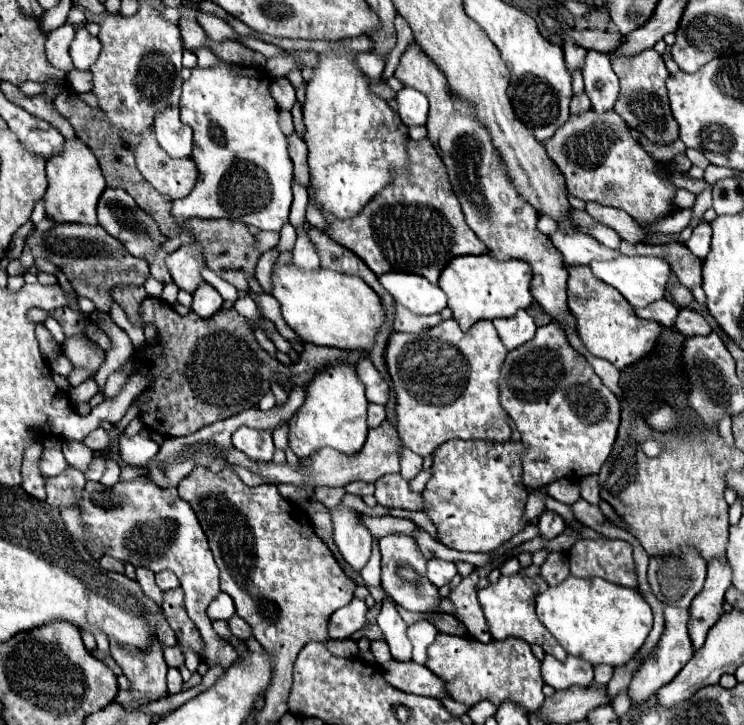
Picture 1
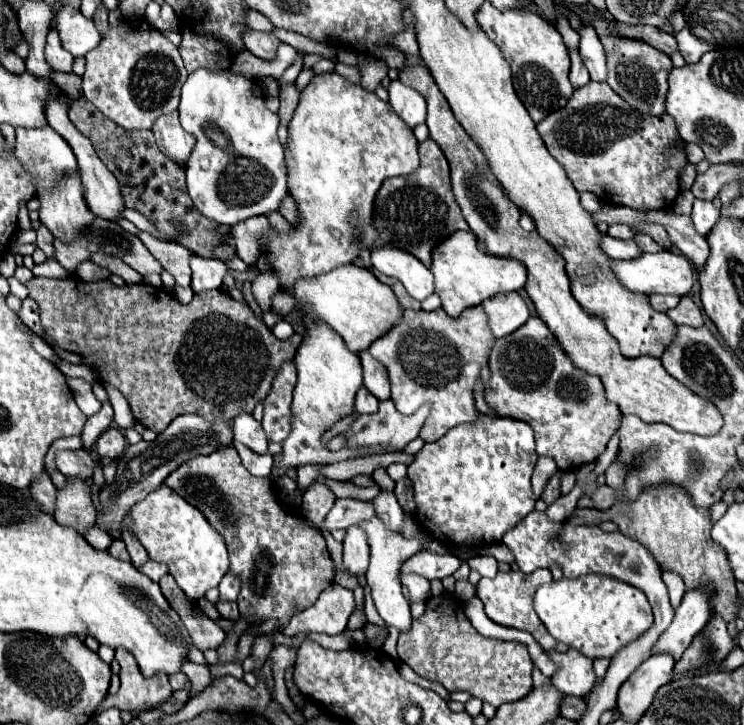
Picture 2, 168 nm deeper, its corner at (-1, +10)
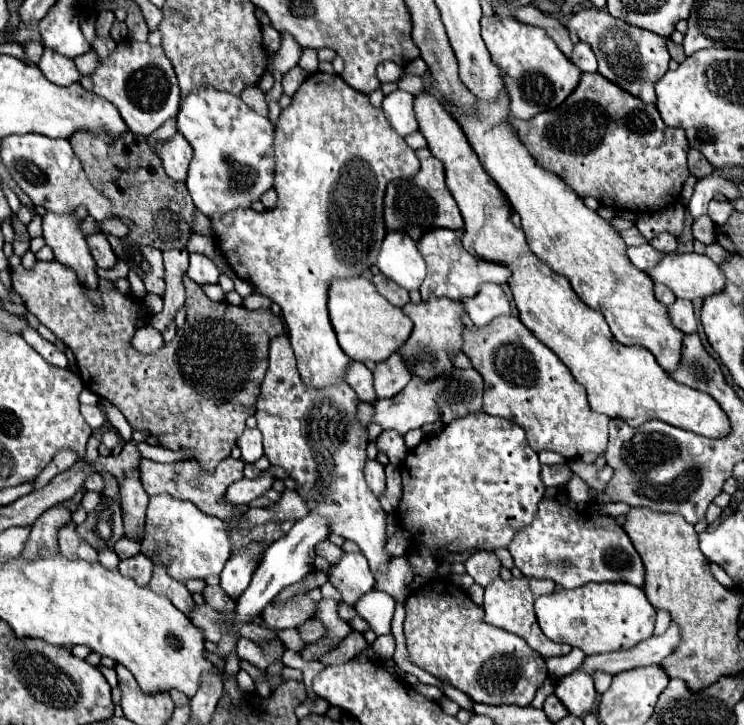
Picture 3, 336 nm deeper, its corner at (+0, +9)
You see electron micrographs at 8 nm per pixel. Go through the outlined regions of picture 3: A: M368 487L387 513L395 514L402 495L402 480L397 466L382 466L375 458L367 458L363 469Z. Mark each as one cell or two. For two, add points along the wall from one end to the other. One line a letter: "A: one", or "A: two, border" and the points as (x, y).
A: two, border (385, 467), (384, 489), (377, 496)

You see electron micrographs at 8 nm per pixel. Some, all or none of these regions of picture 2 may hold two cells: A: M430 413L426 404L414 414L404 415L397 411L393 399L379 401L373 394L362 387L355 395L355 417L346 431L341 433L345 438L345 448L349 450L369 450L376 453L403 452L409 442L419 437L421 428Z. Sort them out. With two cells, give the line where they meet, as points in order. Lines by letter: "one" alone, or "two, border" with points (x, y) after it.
A: two, border (380, 401), (376, 411), (355, 414)

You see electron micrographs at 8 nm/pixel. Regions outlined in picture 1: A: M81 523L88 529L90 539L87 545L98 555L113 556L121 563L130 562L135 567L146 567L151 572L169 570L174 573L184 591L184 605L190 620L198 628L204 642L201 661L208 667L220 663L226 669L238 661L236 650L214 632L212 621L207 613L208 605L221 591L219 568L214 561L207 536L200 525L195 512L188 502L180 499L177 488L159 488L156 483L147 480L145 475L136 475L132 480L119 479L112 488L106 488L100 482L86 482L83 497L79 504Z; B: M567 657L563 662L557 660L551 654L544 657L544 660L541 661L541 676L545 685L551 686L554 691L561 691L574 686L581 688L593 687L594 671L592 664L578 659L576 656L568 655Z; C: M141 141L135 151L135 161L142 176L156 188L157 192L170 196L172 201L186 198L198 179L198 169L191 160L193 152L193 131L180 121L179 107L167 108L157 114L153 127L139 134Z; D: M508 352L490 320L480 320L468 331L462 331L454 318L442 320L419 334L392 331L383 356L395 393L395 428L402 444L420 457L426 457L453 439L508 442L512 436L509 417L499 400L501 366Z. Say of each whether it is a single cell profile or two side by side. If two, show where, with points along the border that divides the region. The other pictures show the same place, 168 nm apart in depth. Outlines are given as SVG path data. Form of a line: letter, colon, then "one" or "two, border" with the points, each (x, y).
A: one
B: one
C: two, border (153, 127), (156, 142), (170, 156), (174, 158), (190, 157)
D: one

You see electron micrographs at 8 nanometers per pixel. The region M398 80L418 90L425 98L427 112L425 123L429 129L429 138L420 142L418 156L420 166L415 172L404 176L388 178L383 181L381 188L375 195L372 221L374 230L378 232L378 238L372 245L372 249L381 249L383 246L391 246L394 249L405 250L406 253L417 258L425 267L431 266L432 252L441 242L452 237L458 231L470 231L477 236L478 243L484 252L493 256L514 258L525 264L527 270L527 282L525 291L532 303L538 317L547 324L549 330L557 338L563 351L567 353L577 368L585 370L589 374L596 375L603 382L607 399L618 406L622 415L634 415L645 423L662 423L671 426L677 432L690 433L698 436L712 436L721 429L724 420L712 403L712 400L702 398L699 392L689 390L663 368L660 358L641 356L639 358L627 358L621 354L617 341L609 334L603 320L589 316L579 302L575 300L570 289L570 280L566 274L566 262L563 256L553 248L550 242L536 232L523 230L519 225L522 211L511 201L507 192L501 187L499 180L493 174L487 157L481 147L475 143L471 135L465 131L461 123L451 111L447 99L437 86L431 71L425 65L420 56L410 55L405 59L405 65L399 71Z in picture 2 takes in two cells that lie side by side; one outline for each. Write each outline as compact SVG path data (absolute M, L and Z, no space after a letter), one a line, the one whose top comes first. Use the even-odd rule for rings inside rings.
M420 56L406 57L398 80L415 88L425 98L427 112L424 124L429 129L429 137L439 145L448 160L452 192L470 226L470 232L477 236L484 252L514 258L525 264L527 282L524 289L535 305L538 317L553 331L561 348L570 356L575 366L601 379L607 399L618 406L622 415L637 416L645 423L667 424L677 432L704 437L715 435L723 426L724 420L712 400L702 398L699 392L689 390L686 385L673 378L663 368L660 358L641 356L629 359L623 356L603 320L589 316L575 300L566 274L565 259L540 234L526 232L519 225L522 211L501 187L481 147L455 118L447 99Z
M430 137L418 146L420 166L415 172L383 181L375 195L372 221L378 238L372 249L391 246L405 250L425 267L431 266L432 252L441 242L458 231L470 231L450 181L450 166L439 145Z

